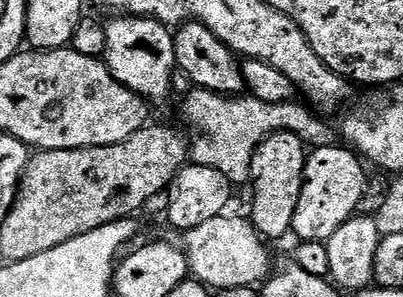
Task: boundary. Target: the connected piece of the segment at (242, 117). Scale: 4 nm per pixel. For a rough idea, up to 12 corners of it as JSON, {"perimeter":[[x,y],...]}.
{"perimeter":[[198,87],[182,114],[205,137],[193,164],[251,181],[257,146],[293,133],[314,150],[337,131],[297,101]]}

